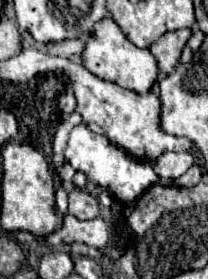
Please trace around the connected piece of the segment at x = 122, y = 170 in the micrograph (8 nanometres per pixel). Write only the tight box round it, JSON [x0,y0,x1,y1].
[66,123,160,205]

